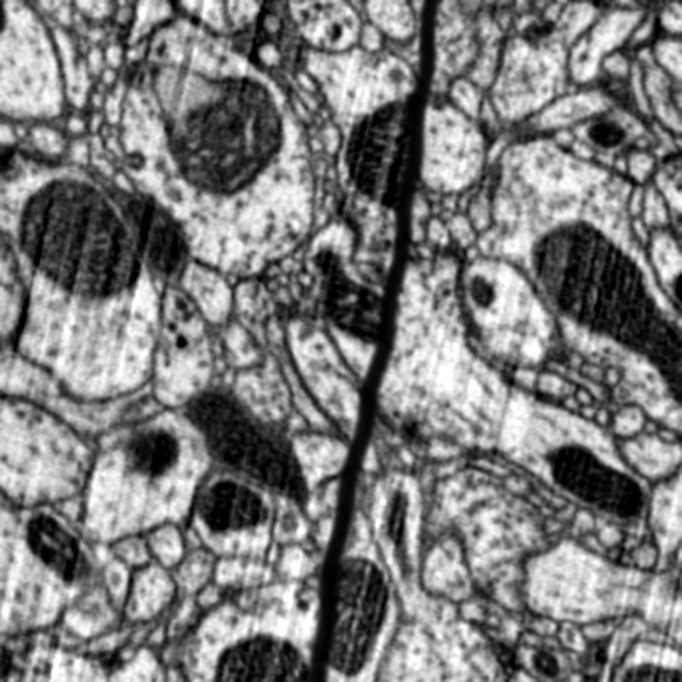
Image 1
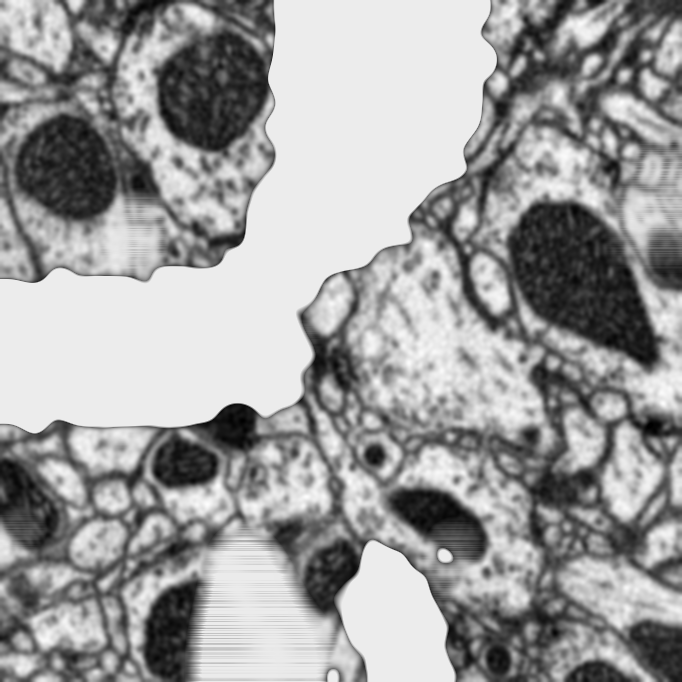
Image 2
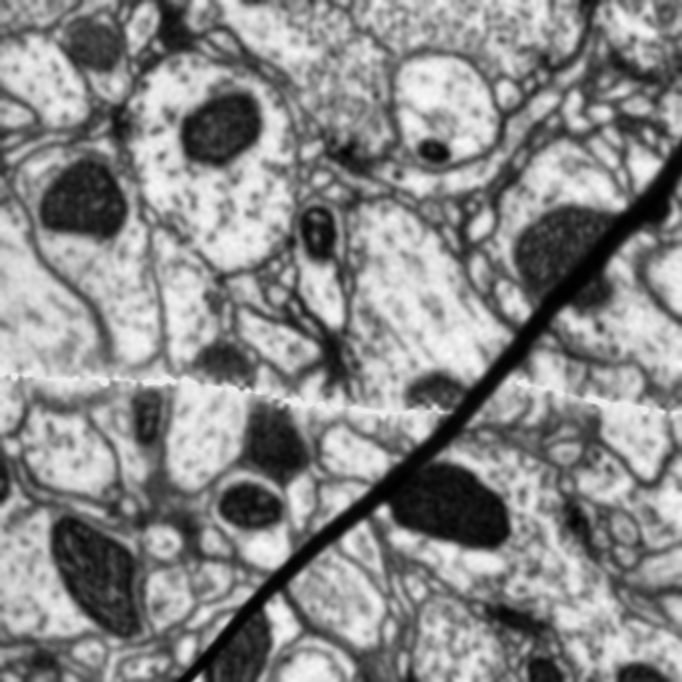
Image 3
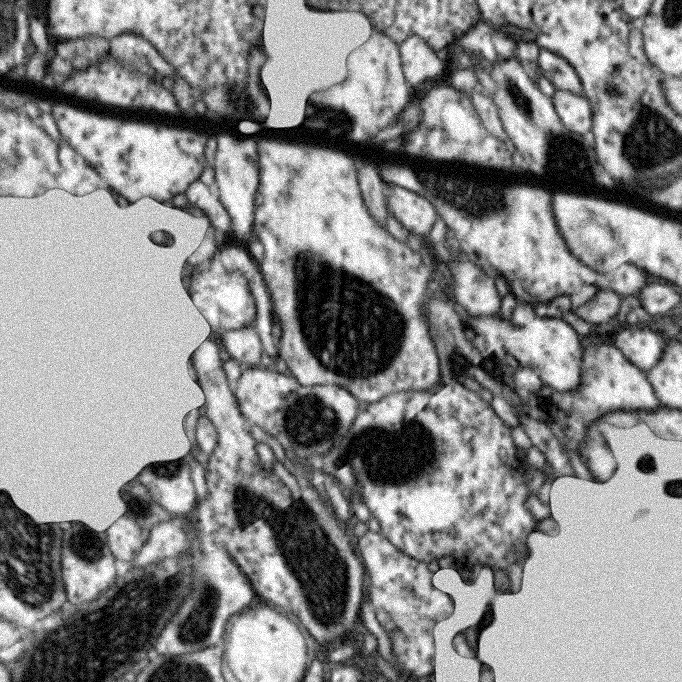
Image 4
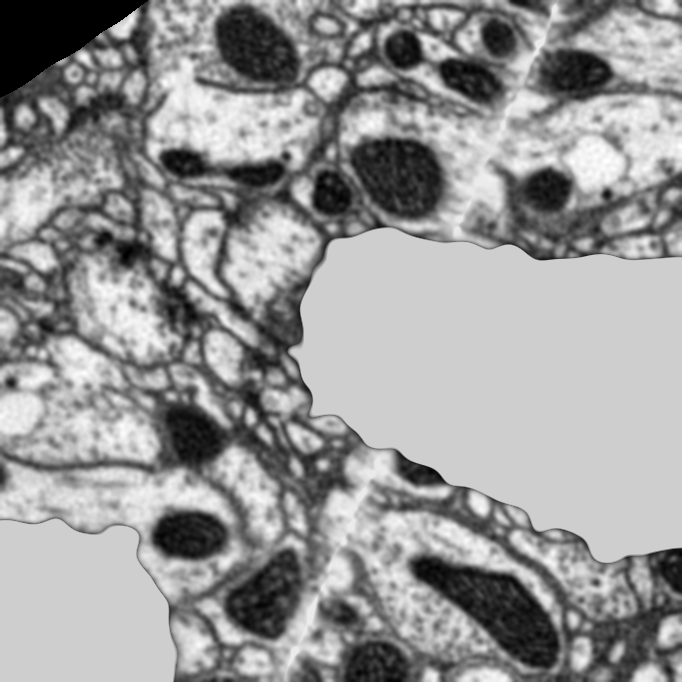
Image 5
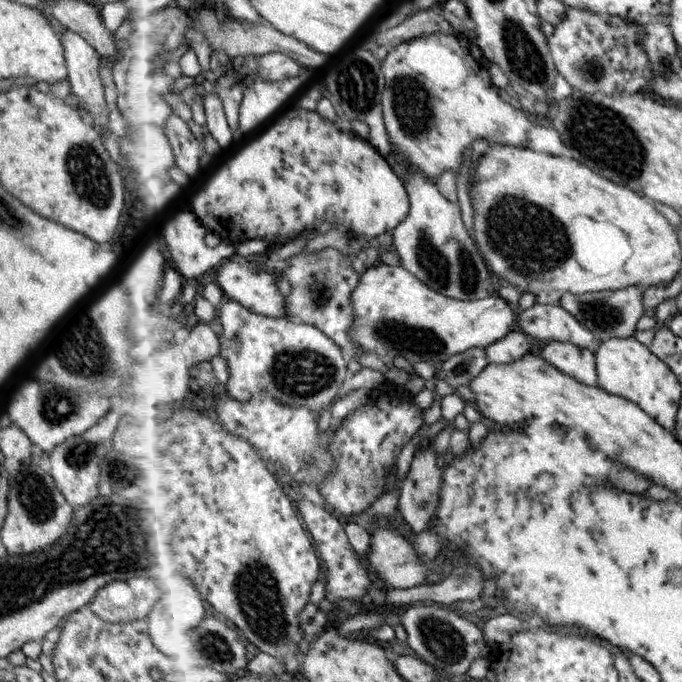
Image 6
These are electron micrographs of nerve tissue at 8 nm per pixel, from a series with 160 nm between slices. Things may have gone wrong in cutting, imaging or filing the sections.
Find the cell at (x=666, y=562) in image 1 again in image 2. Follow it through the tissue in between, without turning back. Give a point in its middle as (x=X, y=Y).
(x=629, y=476)

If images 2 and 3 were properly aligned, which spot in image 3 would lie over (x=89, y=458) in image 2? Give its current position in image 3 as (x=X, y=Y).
(x=143, y=501)

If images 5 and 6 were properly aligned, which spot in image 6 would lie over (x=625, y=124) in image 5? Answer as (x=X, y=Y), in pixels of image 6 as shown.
(x=639, y=232)

